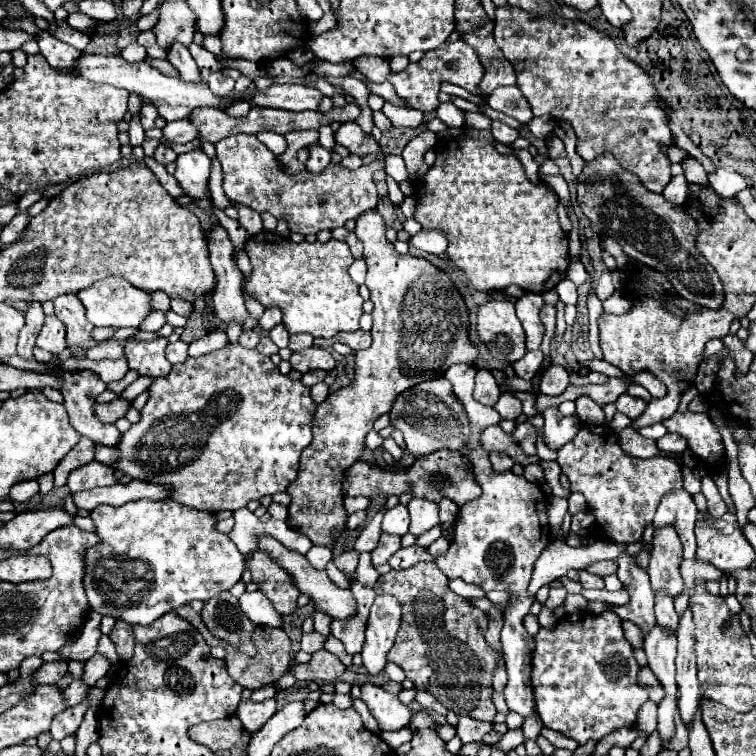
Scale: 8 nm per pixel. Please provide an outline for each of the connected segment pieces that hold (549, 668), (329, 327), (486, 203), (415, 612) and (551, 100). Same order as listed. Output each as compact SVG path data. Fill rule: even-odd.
M606 610L596 616L592 612L576 612L560 618L554 630L540 628L536 640L536 648L532 652L532 690L534 690L534 708L546 728L560 732L586 744L588 740L600 740L606 734L632 728L636 724L638 708L648 700L644 688L638 686L638 662L634 660L634 648L624 638L622 620L616 612Z
M260 232L246 244L246 254L252 262L252 276L246 278L248 292L258 298L266 308L278 306L284 312L284 326L290 334L306 332L320 338L332 338L338 332L354 332L358 330L358 320L364 314L362 310L362 296L358 294L358 284L352 282L348 268L354 262L354 256L350 254L348 244L330 240L326 244L322 242L302 242L294 244L292 240L272 234L272 232Z
M466 130L468 136L460 138L460 140L440 140L436 144L436 164L428 170L426 176L422 176L416 186L420 188L418 192L418 206L416 206L416 214L414 218L422 224L424 230L442 230L446 232L448 240L450 240L450 246L446 250L448 258L456 264L456 268L460 268L470 284L478 290L502 290L506 288L508 284L516 284L520 286L522 290L526 292L538 292L538 294L544 294L548 290L554 290L558 286L558 282L562 282L566 278L566 270L570 266L570 258L568 258L568 236L564 234L564 230L560 228L558 224L558 216L556 216L556 204L558 204L558 196L554 192L550 192L546 188L546 184L532 184L526 174L524 174L524 166L520 164L520 160L516 156L502 156L496 152L494 144L492 144L492 134L490 130Z
M418 562L418 564L414 564L414 566L406 568L406 570L398 570L398 572L396 572L396 570L390 570L386 576L380 576L380 580L376 582L374 590L376 590L378 594L384 594L384 592L386 592L386 594L394 596L396 600L400 600L400 606L404 606L404 620L402 620L400 632L398 632L398 636L396 636L396 642L394 642L392 650L388 652L388 662L398 664L398 666L406 672L406 678L414 682L416 690L430 692L442 706L446 706L448 710L456 712L458 716L470 716L470 718L476 718L476 720L492 722L494 716L496 716L496 708L494 708L494 704L492 704L492 692L494 692L494 690L492 690L492 674L494 674L494 668L496 668L496 662L498 662L498 654L496 654L492 648L488 648L488 644L486 644L486 640L484 640L484 632L486 632L486 624L488 624L486 614L484 614L482 610L470 606L470 604L466 602L466 598L454 594L454 592L448 588L448 578L436 568L434 562Z
M502 6L496 8L494 22L496 44L504 52L506 60L514 64L518 76L516 86L526 96L534 116L550 114L554 120L568 122L578 138L576 150L586 162L610 152L626 172L640 178L646 190L662 194L672 178L672 162L660 146L674 146L676 140L668 126L668 106L662 106L662 96L656 92L648 72L634 64L628 56L624 56L606 32L596 30L578 18L572 20L560 14L538 16L532 12L524 12L518 6Z

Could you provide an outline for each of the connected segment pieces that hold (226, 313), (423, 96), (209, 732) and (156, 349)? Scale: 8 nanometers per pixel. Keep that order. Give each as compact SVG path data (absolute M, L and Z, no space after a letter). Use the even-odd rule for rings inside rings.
M222 226L214 228L208 245L210 262L216 272L216 280L218 280L218 286L212 294L216 316L222 322L230 322L230 320L244 322L248 316L244 298L240 292L240 282L244 276L240 274L236 262L232 260L234 246Z
M458 40L458 42L446 42L440 48L436 48L432 52L426 52L420 62L408 64L408 68L398 72L398 74L390 74L388 82L394 86L396 94L402 100L406 100L407 107L422 110L422 112L432 112L440 104L438 92L440 92L442 82L462 86L468 92L476 94L482 76L484 76L484 66L480 64L480 58L476 56L474 48L468 46L464 40Z
M238 716L202 722L202 724L194 724L192 728L188 728L188 736L192 740L196 740L198 744L210 748L212 752L230 750L234 744L240 742L242 732L244 732L244 728L242 728Z
M156 338L152 342L138 342L138 340L126 340L124 342L124 354L128 358L130 370L140 372L140 376L166 376L172 368L172 364L166 360L164 348L168 340Z

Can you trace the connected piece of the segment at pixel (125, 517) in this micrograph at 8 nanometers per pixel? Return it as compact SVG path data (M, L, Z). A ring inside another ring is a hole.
M136 500L136 502L128 502L124 506L98 506L96 510L90 512L92 520L96 520L96 534L100 536L100 544L96 544L94 548L88 550L88 556L86 556L86 576L84 576L84 588L86 588L86 594L88 594L88 602L92 606L92 610L104 614L104 616L114 616L114 618L122 618L126 620L128 624L152 624L156 618L160 618L162 614L166 612L172 612L176 610L178 606L184 606L192 600L208 600L224 590L230 590L240 578L242 578L242 572L244 572L244 560L246 556L238 552L236 544L226 536L226 534L220 534L216 532L216 520L214 520L214 514L210 512L202 512L202 510L196 510L196 508L184 508L180 504L176 504L176 500Z

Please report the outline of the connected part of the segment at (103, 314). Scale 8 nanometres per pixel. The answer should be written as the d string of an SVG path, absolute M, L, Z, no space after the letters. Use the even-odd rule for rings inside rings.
M104 278L96 284L78 292L80 302L86 308L86 316L94 326L114 326L114 328L140 328L140 324L152 312L150 292L124 282L122 278Z

